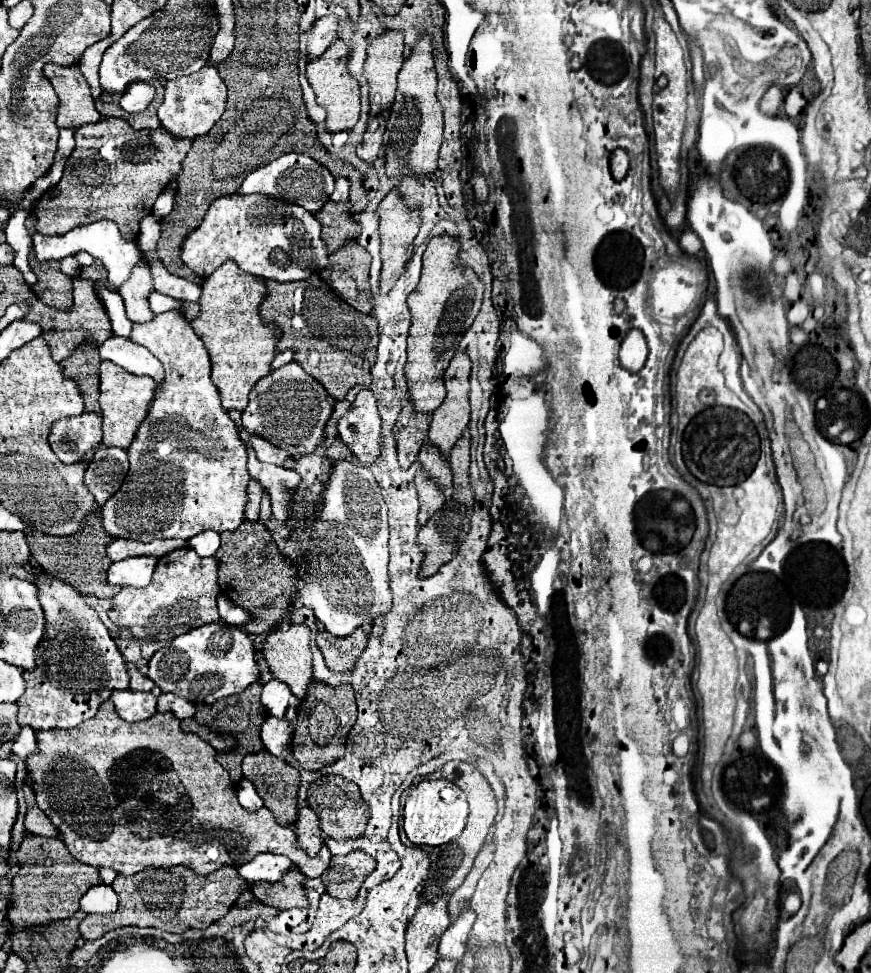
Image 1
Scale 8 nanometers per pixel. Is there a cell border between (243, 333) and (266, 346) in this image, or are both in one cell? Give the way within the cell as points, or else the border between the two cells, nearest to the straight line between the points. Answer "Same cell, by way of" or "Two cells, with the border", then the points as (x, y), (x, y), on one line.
Same cell, by way of (251, 341)

